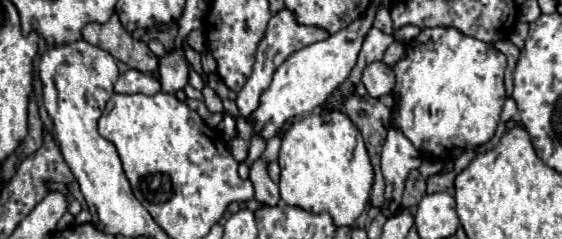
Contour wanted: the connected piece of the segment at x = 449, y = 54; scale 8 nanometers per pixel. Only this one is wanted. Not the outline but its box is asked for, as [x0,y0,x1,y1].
[390,28,506,160]

